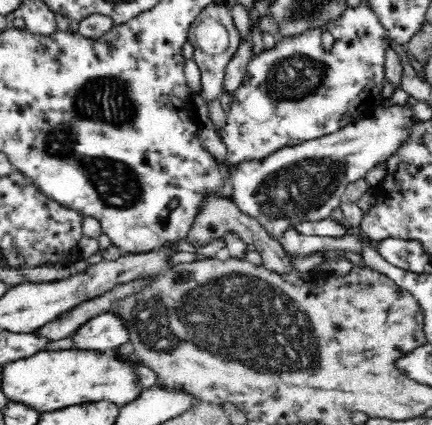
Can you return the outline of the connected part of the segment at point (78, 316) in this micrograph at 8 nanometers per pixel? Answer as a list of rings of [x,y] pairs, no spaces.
[[[152,277],[138,280],[132,279],[129,283],[116,285],[112,290],[102,293],[102,296],[81,302],[72,310],[64,312],[58,319],[52,320],[51,323],[46,323],[43,327],[30,333],[34,333],[36,337],[46,337],[48,341],[68,338],[68,336],[72,336],[76,332],[77,328],[80,328],[82,324],[88,322],[92,317],[105,313],[114,300],[120,300],[120,298],[144,288],[150,280],[152,280]]]

